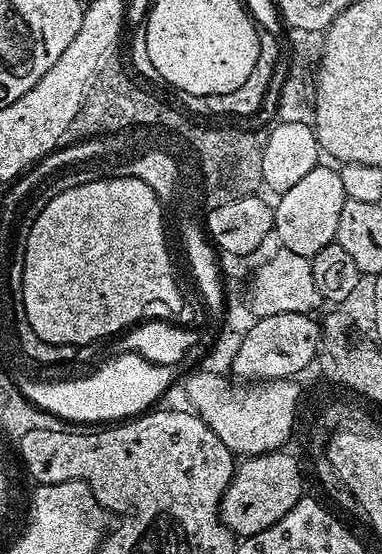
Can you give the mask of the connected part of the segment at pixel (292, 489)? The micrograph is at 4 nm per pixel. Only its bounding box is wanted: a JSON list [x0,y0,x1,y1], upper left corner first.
[220,450,304,537]

